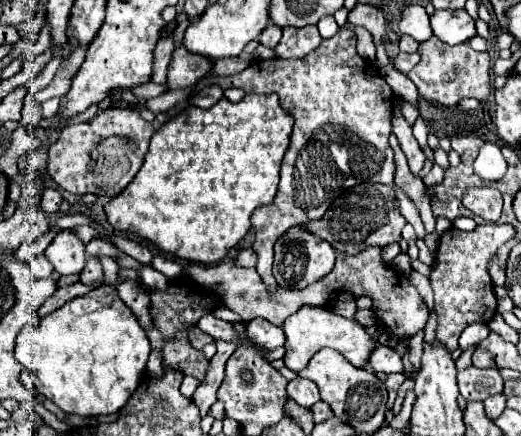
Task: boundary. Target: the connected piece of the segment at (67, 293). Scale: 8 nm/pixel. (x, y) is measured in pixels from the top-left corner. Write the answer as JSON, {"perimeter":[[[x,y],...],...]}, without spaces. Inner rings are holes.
{"perimeter":[[[81,282],[71,284],[71,286],[59,286],[57,292],[55,292],[51,298],[47,298],[47,302],[41,306],[39,316],[47,316],[47,314],[55,312],[57,308],[61,308],[61,306],[67,304],[67,302],[71,302],[73,298],[85,296],[89,290],[91,290],[91,286],[85,286],[85,284],[81,284]]]}

